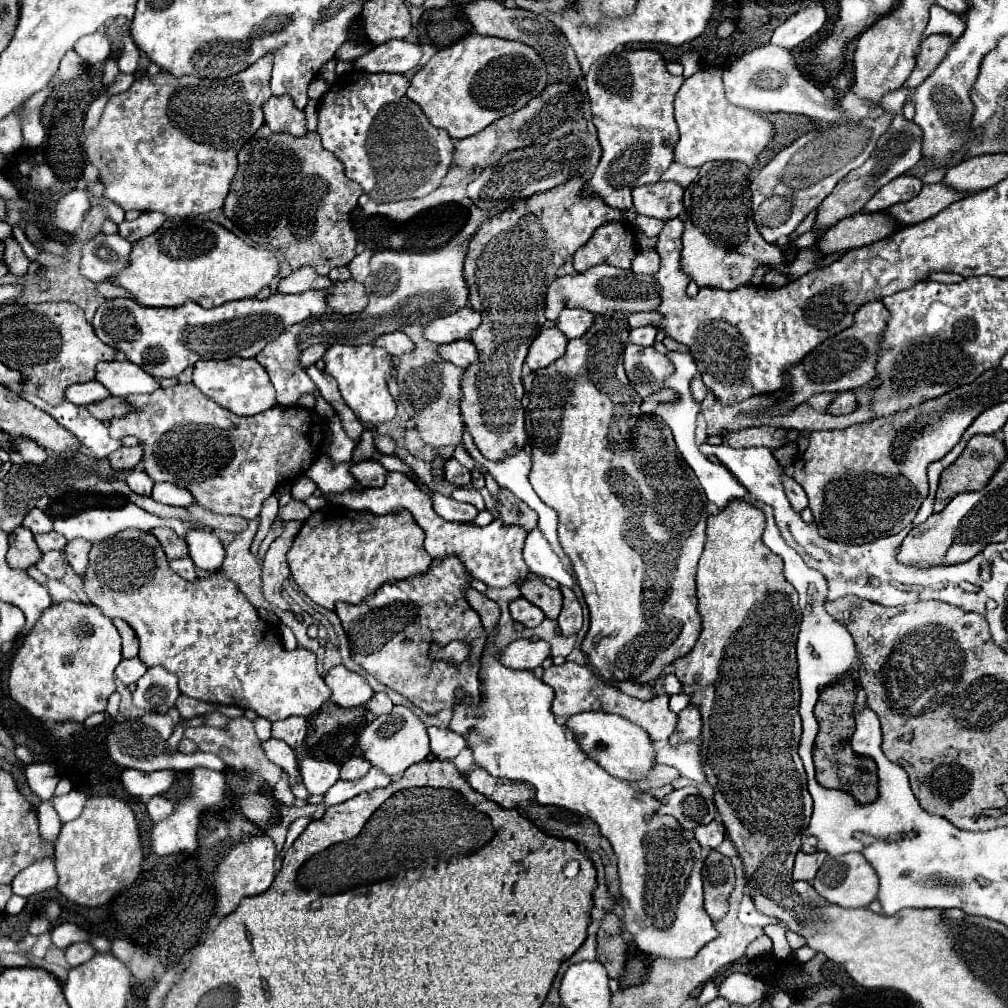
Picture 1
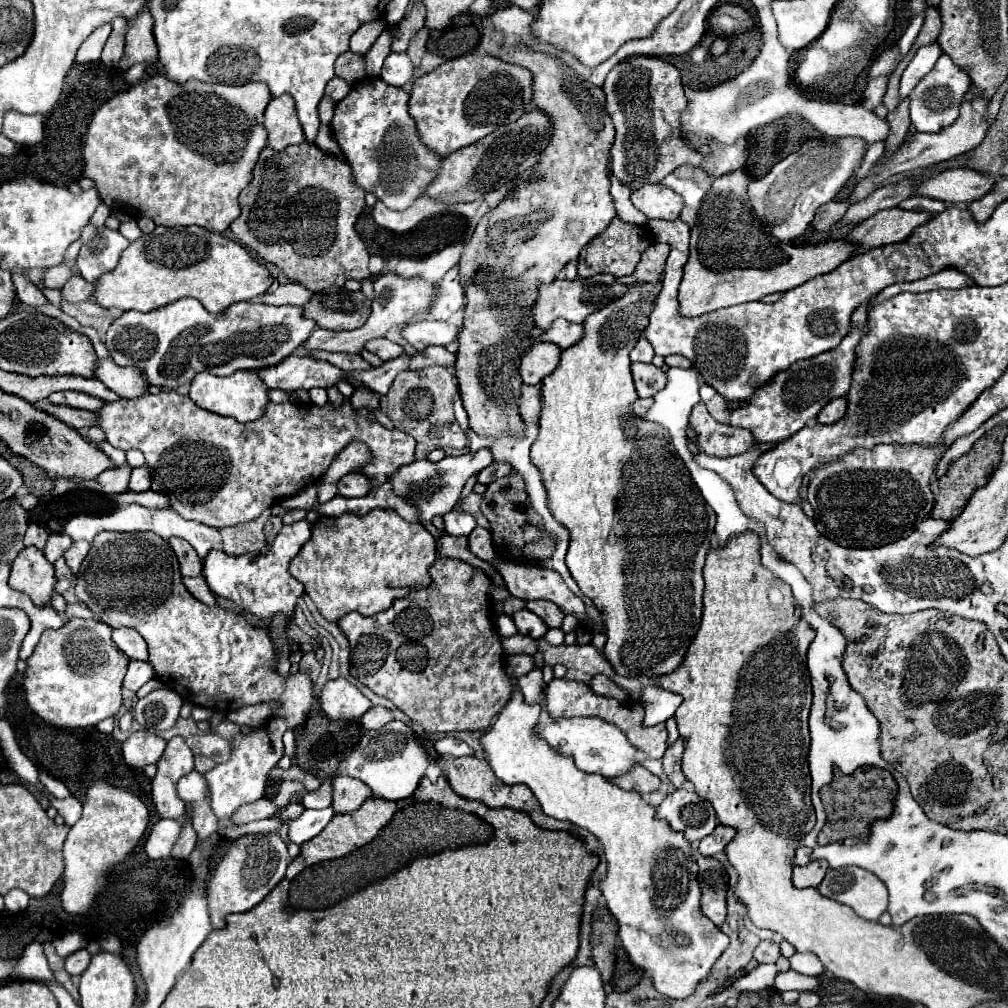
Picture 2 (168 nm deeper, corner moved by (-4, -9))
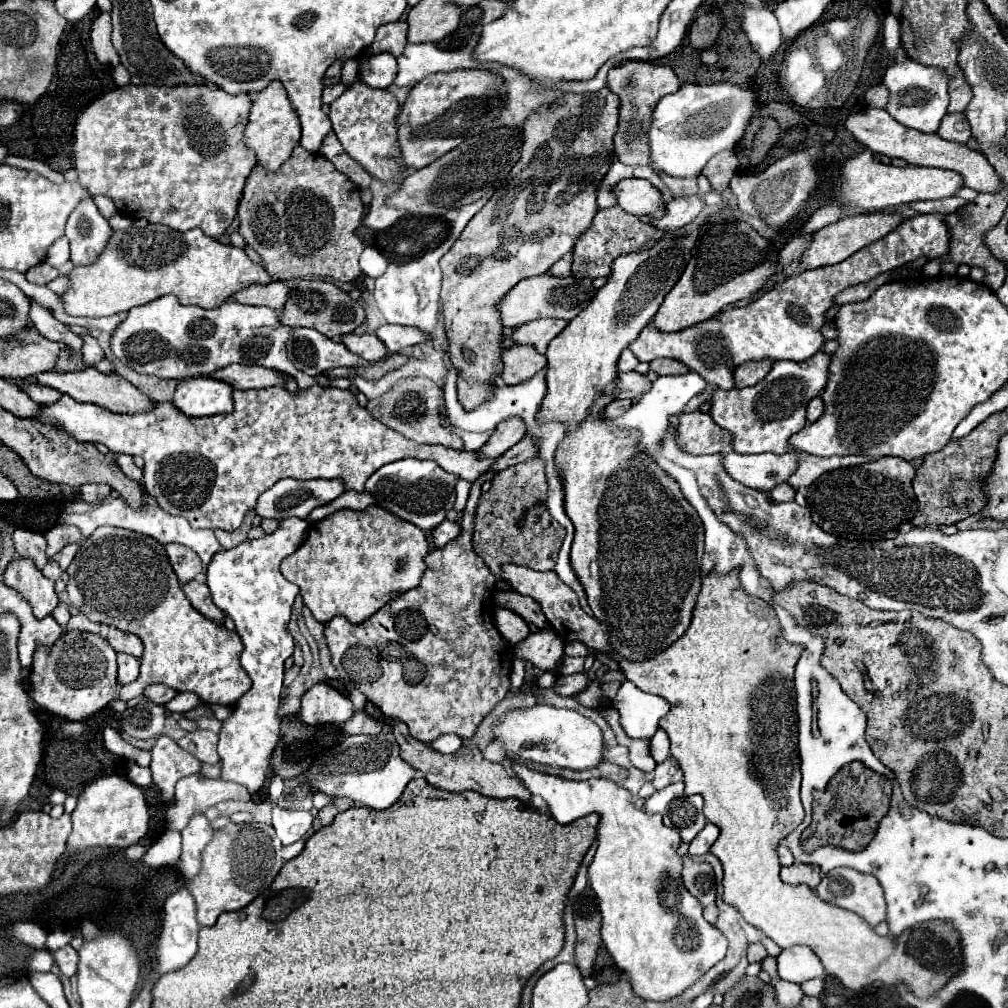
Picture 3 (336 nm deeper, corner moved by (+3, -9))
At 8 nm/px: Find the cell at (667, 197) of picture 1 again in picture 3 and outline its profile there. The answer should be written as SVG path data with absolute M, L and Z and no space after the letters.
M623 179L615 185L617 203L631 215L653 215L661 211L661 191L645 179Z

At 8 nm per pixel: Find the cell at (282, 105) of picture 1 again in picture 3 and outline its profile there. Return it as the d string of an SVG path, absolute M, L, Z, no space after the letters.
M273 81L267 89L263 89L261 93L255 95L249 123L245 129L247 145L257 153L257 159L263 167L275 171L275 169L279 169L281 163L285 163L291 157L293 147L299 143L299 135L301 135L299 119L287 99L287 91L279 81Z

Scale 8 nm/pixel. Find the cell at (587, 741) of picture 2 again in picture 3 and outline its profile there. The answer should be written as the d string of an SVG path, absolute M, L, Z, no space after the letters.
M535 705L531 709L511 711L503 717L499 725L493 725L493 731L495 739L505 745L505 751L523 761L549 767L565 767L573 771L593 769L603 761L605 739L599 725L571 709Z

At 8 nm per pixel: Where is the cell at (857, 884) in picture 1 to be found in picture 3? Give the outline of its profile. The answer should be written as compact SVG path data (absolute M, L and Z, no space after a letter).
M839 867L823 875L815 893L827 903L857 913L871 927L885 919L883 889L873 875Z

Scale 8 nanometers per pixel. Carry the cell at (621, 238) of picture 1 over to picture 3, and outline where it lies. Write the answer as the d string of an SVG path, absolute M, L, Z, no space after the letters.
M619 205L611 209L599 209L593 219L593 225L577 239L573 247L573 277L609 277L611 263L617 257L625 253L629 255L633 251L643 251L649 241L659 241L661 237L665 237L663 231L655 229L653 225L641 223L639 217L625 213Z

